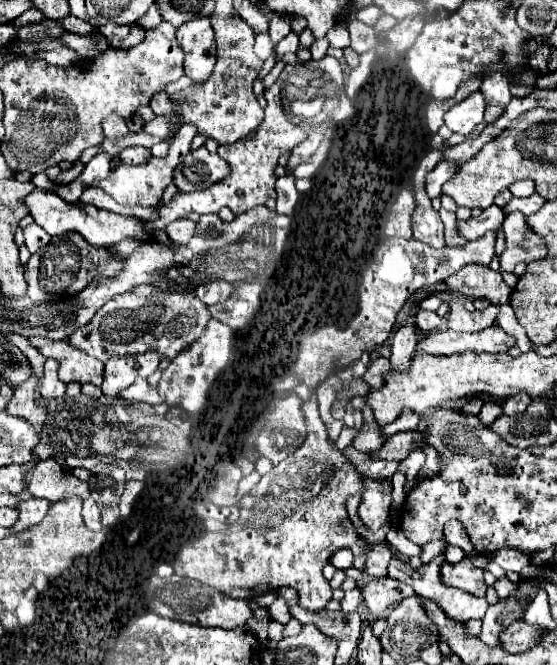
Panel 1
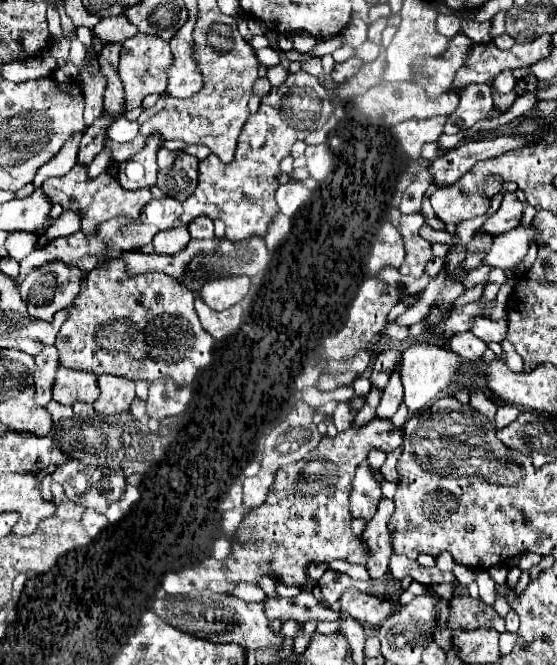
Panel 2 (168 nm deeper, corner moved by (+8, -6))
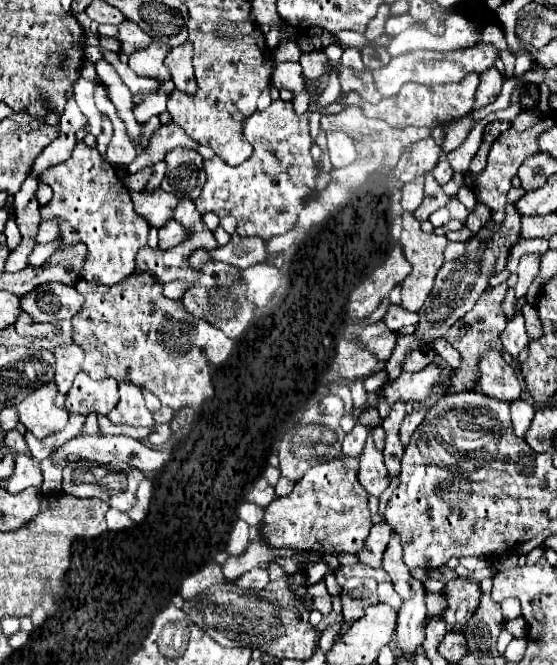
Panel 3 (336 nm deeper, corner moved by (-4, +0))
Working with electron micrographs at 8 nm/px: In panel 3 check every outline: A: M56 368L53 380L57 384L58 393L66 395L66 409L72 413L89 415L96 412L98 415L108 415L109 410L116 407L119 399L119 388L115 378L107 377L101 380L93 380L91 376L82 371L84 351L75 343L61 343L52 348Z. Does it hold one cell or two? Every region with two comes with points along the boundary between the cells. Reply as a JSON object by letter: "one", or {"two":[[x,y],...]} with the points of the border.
{"A":{"two":[[81,371],[74,377],[66,395]]}}

